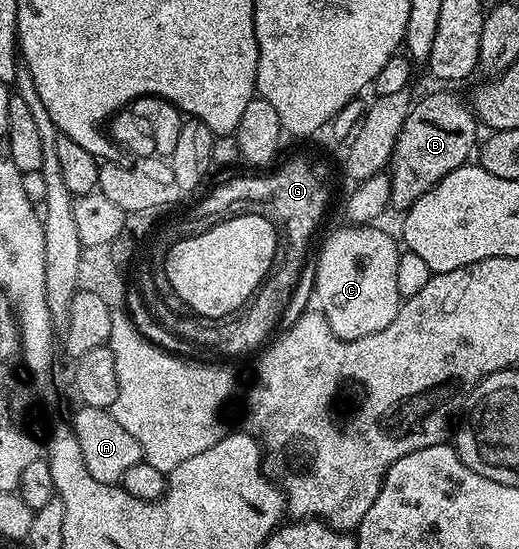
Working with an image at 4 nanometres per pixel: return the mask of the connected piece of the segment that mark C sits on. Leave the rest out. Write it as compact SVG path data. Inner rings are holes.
M378 224L343 225L327 236L318 254L314 294L332 332L336 332L340 340L360 340L372 336L372 332L384 332L384 328L396 320L396 312L400 312L404 301L396 278L400 246L396 238L394 243L393 236Z

